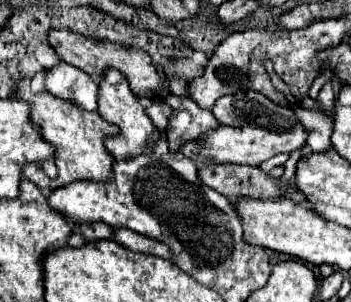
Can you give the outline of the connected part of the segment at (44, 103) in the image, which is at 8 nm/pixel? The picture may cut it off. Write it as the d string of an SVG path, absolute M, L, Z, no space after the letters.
M29 80L19 82L19 94L17 98L27 100L33 104L31 120L43 128L43 138L51 142L57 148L55 164L57 164L57 178L49 178L39 166L27 166L23 170L23 176L29 178L33 184L37 184L41 190L53 190L59 186L67 186L77 180L93 180L93 182L111 182L113 178L113 158L109 150L105 148L107 136L117 136L119 128L103 122L103 118L97 112L85 112L77 106L63 102L61 98L55 98L51 94L33 94L29 90Z

